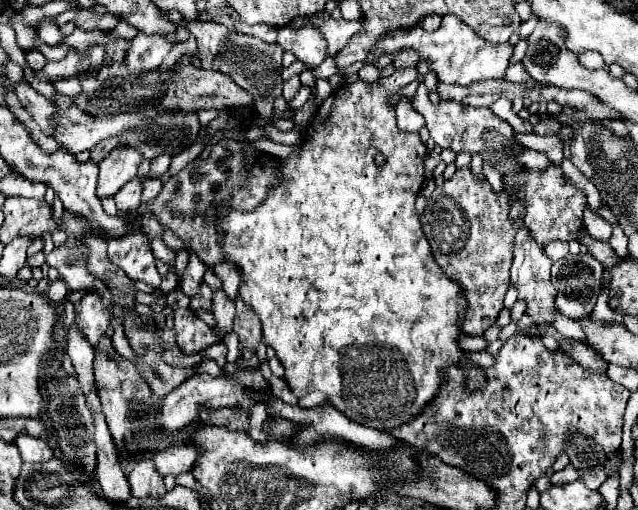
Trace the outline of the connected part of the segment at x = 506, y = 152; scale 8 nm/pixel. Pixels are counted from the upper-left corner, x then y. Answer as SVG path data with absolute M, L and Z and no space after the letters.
M424 83L418 85L418 89L413 98L410 99L414 109L426 119L428 131L432 139L442 147L442 149L452 149L456 153L460 151L470 151L472 155L480 153L488 163L492 163L502 175L504 171L514 171L518 161L514 159L514 153L520 153L522 147L518 147L512 139L512 127L496 117L490 109L474 109L466 105L458 105L456 101L440 101L438 105L432 105L429 100L428 90Z

